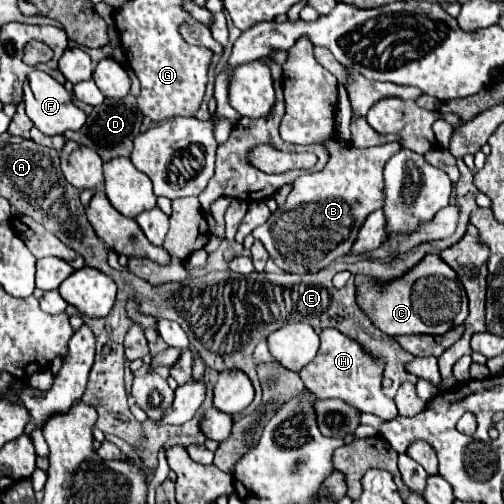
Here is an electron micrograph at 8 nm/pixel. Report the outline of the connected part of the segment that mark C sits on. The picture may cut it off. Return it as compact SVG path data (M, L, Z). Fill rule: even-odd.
M427 255L405 277L387 285L377 285L367 277L357 277L359 305L373 319L373 323L389 335L441 335L461 325L467 319L467 295L457 281L455 271L439 259L439 255Z

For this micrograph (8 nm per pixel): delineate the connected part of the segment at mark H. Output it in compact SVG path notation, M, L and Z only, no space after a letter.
M323 329L319 333L321 347L319 353L311 363L307 363L299 375L305 387L317 395L317 399L341 399L361 413L373 413L381 419L393 419L397 415L397 407L393 399L385 397L381 391L381 375L383 375L383 361L373 359L367 355L359 343L345 337L337 329Z

